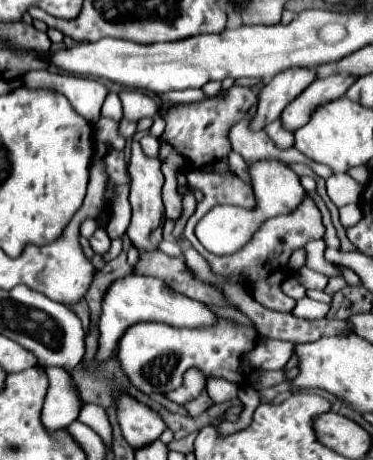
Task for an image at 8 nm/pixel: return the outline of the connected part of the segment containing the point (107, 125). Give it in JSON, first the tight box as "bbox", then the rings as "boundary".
{"bbox":[94,115,126,150],"boundary":[[[101,115],[94,128],[99,141],[110,144],[116,150],[124,150],[126,140],[119,134],[119,122]]]}

